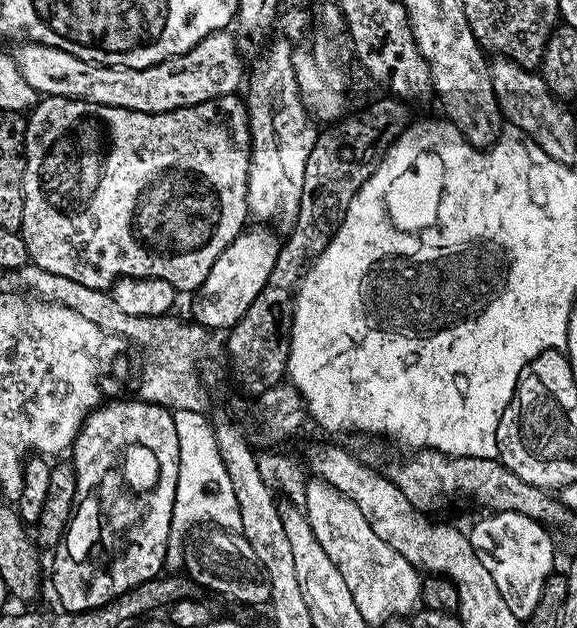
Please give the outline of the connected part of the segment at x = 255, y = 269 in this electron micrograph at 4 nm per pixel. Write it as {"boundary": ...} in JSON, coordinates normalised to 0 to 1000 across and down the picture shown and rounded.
{"boundary":[[[440,358],[440,363],[428,363],[397,387],[395,393],[381,403],[374,417],[367,422],[366,433],[355,441],[350,455],[345,459],[345,471],[340,479],[341,513],[362,525],[397,525],[406,521],[409,511],[428,497],[430,486],[470,439],[471,427],[478,419],[487,393],[487,379],[480,377],[477,366],[458,358]]]}

